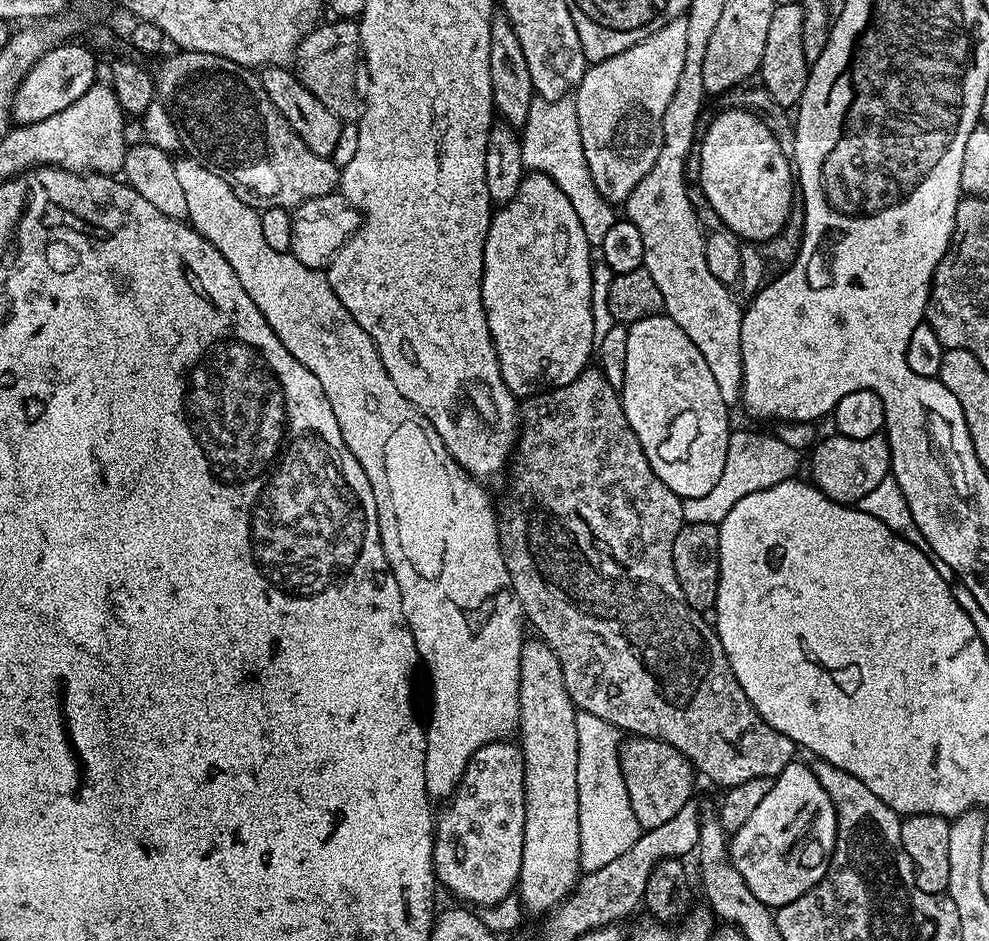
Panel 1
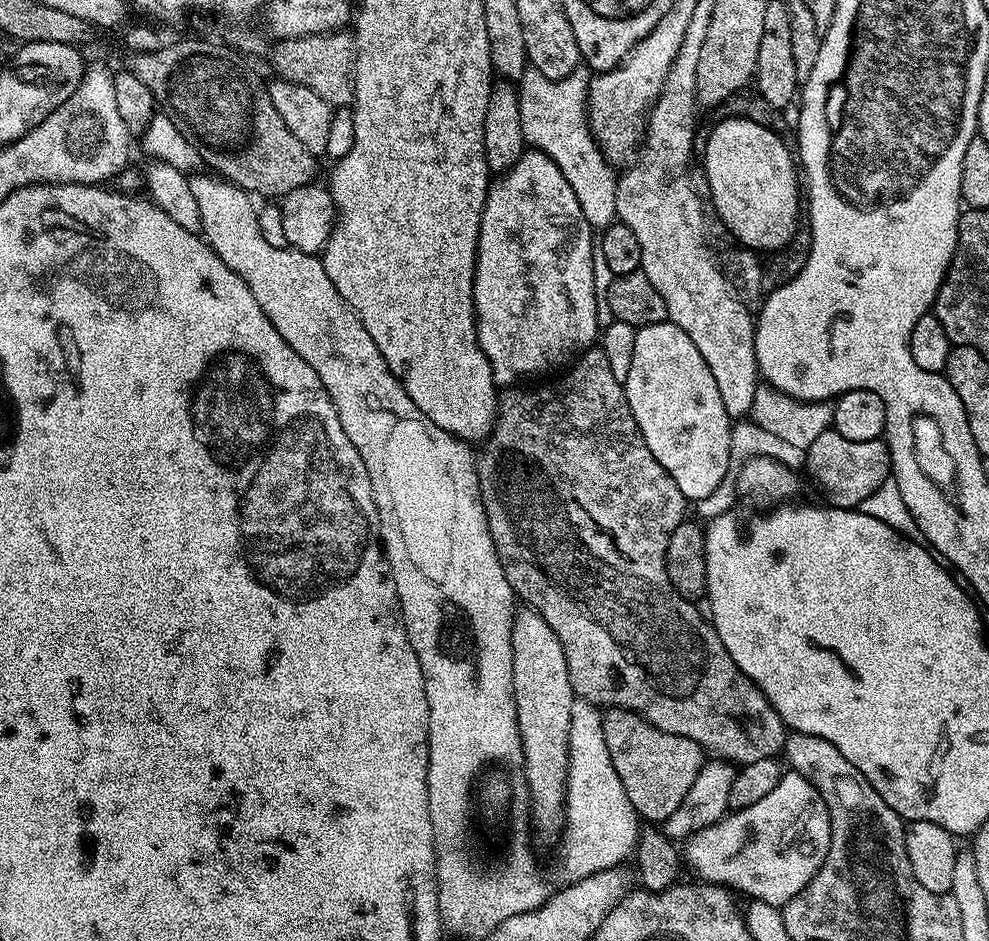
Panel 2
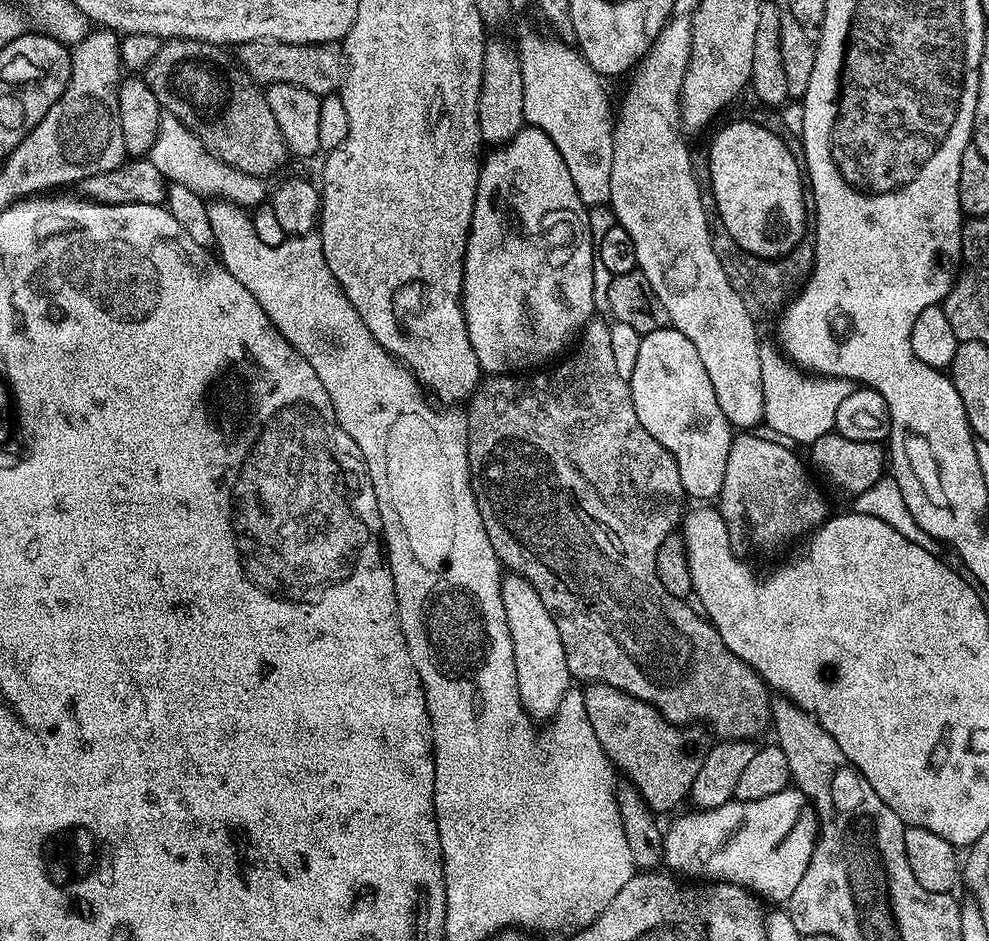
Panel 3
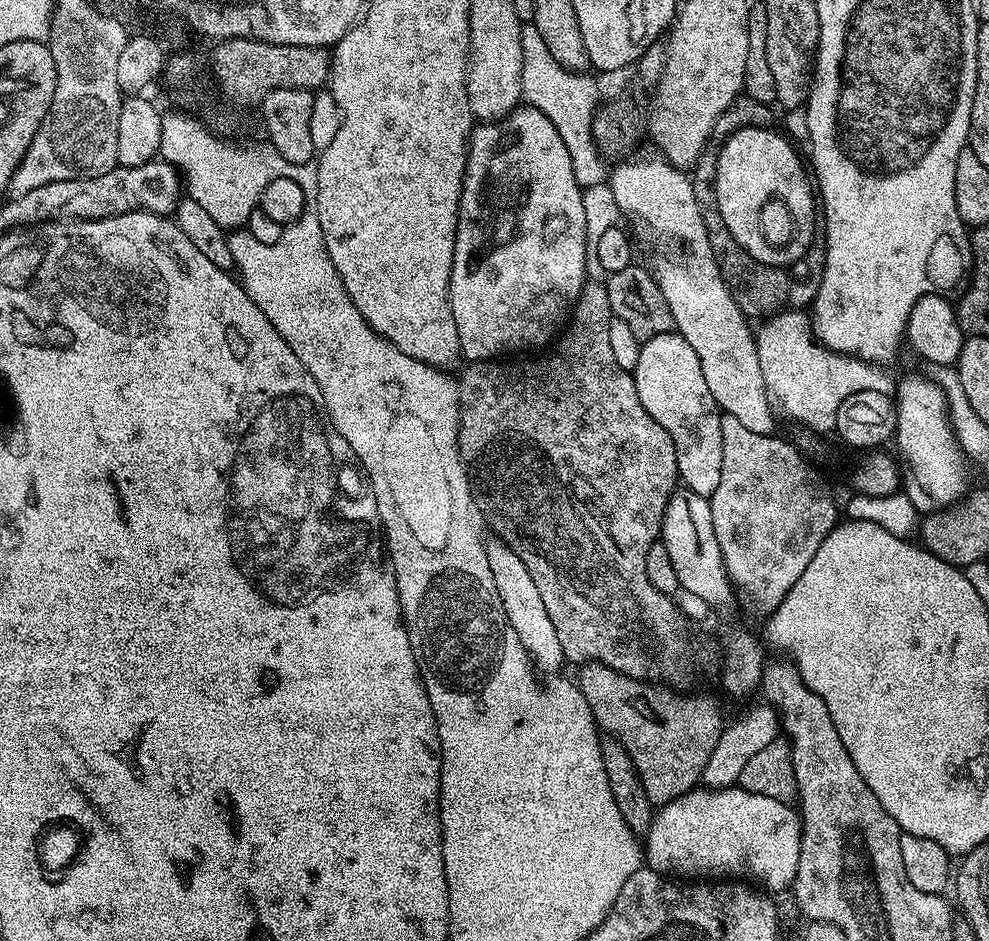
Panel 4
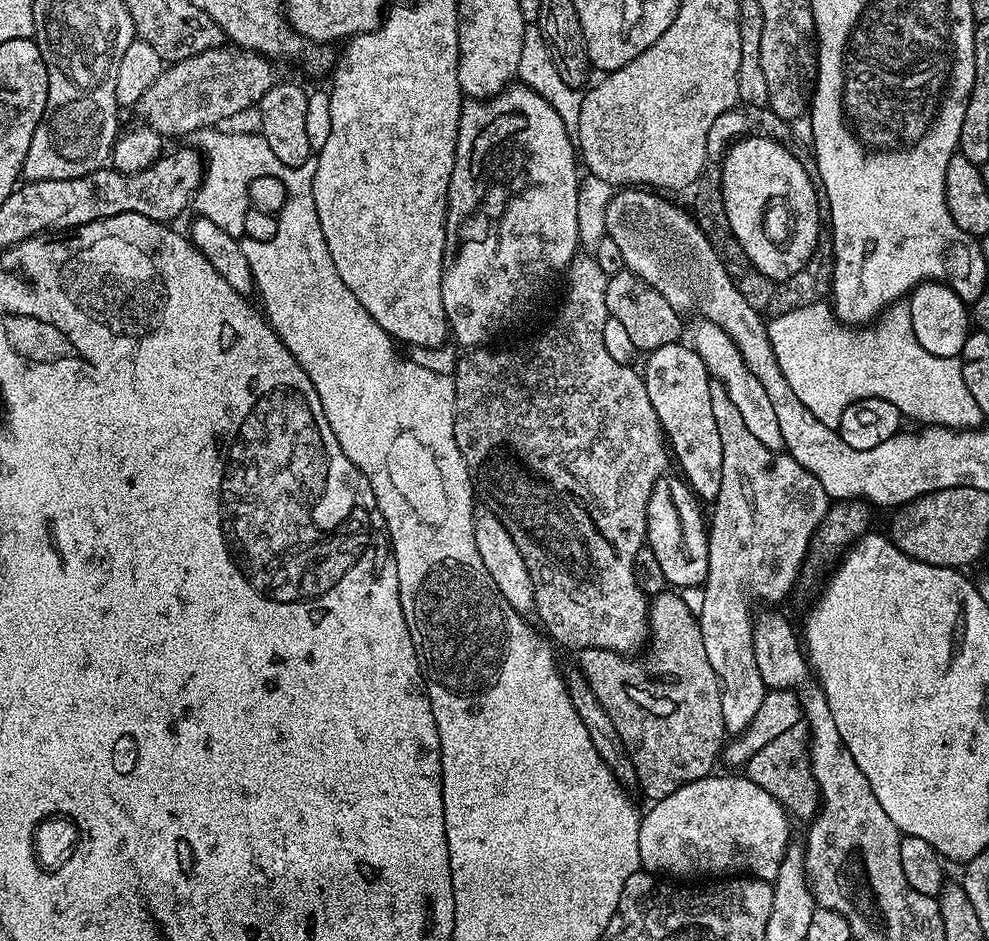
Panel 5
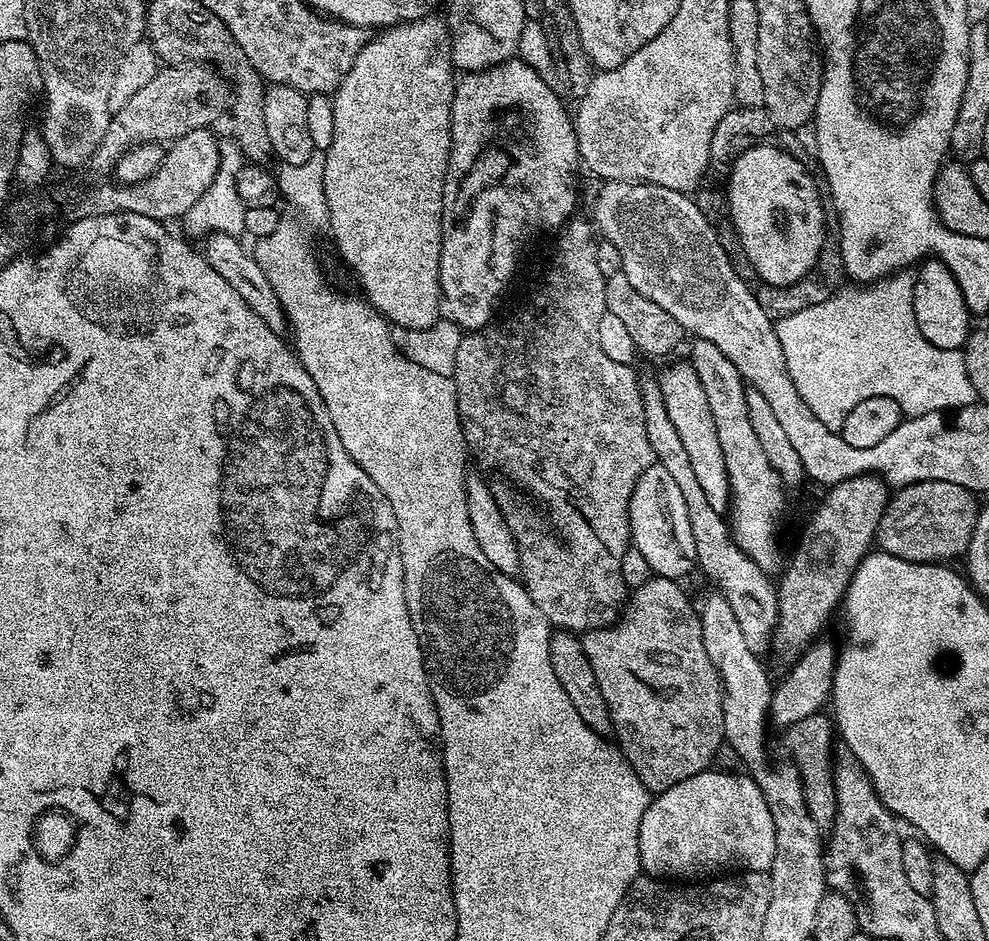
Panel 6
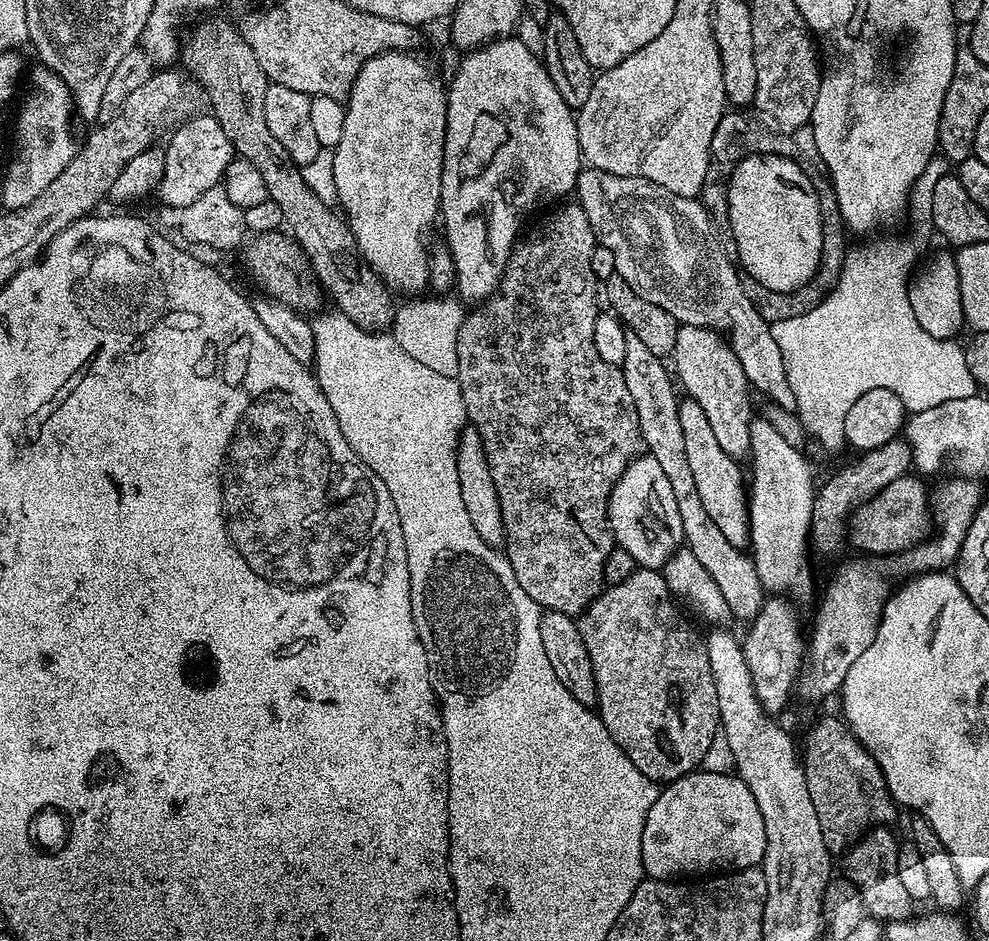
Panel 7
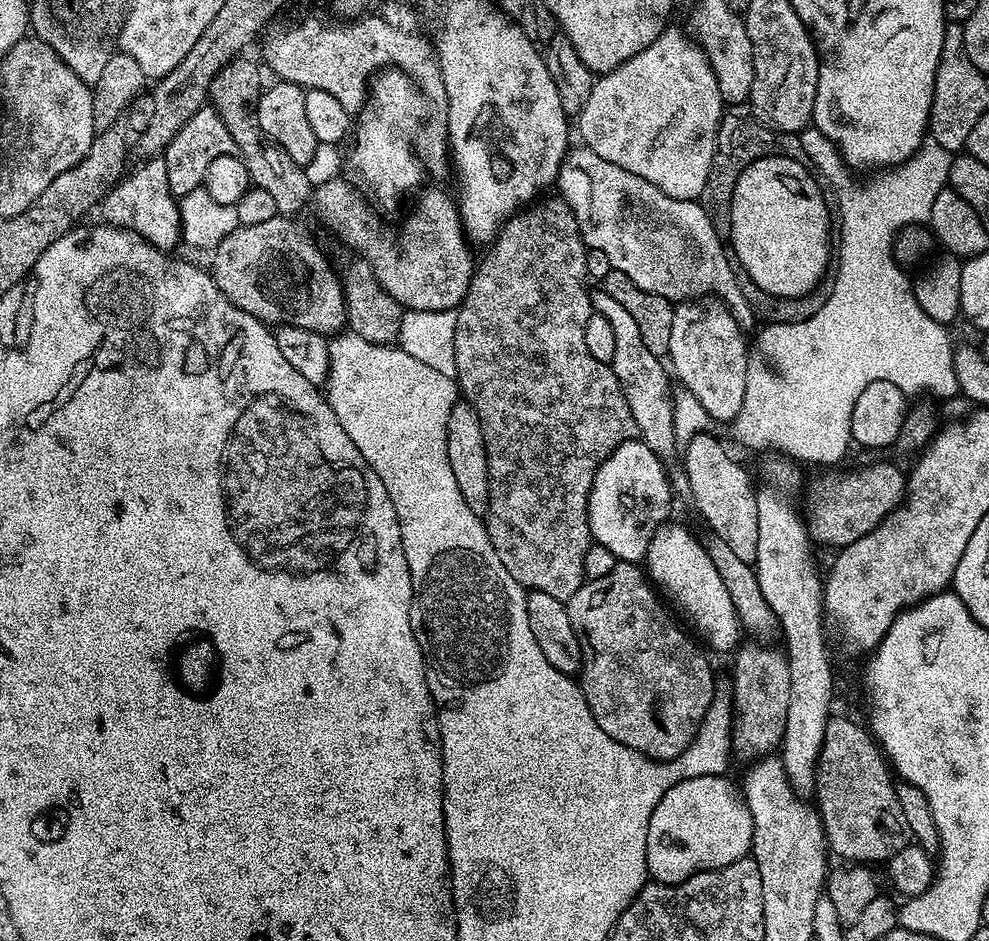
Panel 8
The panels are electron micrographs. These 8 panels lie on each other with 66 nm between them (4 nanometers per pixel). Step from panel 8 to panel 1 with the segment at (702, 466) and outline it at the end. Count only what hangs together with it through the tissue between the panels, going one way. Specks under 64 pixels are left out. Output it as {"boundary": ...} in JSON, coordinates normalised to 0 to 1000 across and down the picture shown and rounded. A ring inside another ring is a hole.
{"boundary":[[[668,334],[634,345],[634,351],[633,402],[629,413],[633,448],[637,448],[641,461],[645,461],[645,470],[649,470],[649,478],[663,507],[692,531],[710,529],[710,525],[725,514],[734,496],[738,430],[730,427],[726,406],[714,380],[710,380],[710,372],[698,363],[694,351],[690,351],[686,342],[681,342],[674,334]]]}

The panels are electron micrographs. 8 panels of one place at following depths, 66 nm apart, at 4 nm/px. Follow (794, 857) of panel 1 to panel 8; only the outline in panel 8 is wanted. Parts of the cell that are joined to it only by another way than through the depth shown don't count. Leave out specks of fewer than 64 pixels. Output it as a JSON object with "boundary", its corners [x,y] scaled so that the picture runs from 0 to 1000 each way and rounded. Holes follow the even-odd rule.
{"boundary":[[[735,824],[694,827],[669,844],[669,852],[661,857],[661,865],[657,865],[657,878],[653,882],[653,920],[662,938],[688,939],[702,929],[733,922],[759,906],[762,891],[760,866],[749,838],[745,834],[743,837],[736,828]]]}

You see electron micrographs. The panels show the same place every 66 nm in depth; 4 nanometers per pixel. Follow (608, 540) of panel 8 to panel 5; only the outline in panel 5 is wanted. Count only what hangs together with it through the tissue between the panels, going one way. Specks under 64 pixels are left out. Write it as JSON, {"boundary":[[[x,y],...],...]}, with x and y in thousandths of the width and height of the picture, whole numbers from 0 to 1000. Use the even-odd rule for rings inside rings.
{"boundary":[[[668,508],[661,516],[655,535],[654,581],[669,600],[676,622],[684,627],[707,626],[716,613],[716,571],[718,569],[714,548],[708,545],[709,532],[691,509],[685,508],[674,514]]]}

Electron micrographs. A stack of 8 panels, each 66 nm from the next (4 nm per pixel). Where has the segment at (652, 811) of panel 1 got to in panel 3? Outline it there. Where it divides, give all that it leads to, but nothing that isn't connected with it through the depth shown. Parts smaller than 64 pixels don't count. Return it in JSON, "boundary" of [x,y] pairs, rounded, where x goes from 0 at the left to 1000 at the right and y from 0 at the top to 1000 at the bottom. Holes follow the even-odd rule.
{"boundary":[[[592,726],[588,734],[593,763],[597,763],[597,772],[601,772],[609,797],[626,819],[628,816],[632,820],[634,831],[648,842],[656,858],[663,865],[669,865],[686,858],[691,850],[695,851],[702,826],[710,814],[710,806],[716,800],[717,783],[712,783],[708,779],[711,777],[704,772],[689,777],[652,744],[641,742],[616,727]],[[688,778],[692,778],[692,782]]]}

